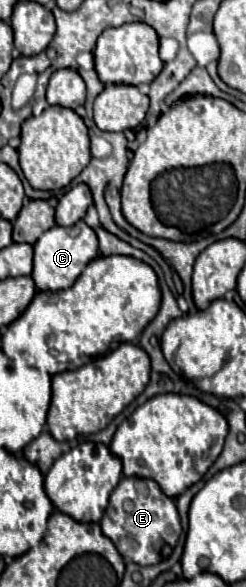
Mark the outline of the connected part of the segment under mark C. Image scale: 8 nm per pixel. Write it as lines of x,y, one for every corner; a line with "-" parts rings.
79,221
77,227
51,227
45,231
39,241
33,245
35,259
33,259
33,281
39,291
59,291
71,287
77,277
83,273
89,261
93,261
99,253
97,247
97,235
91,227
85,225
85,221

